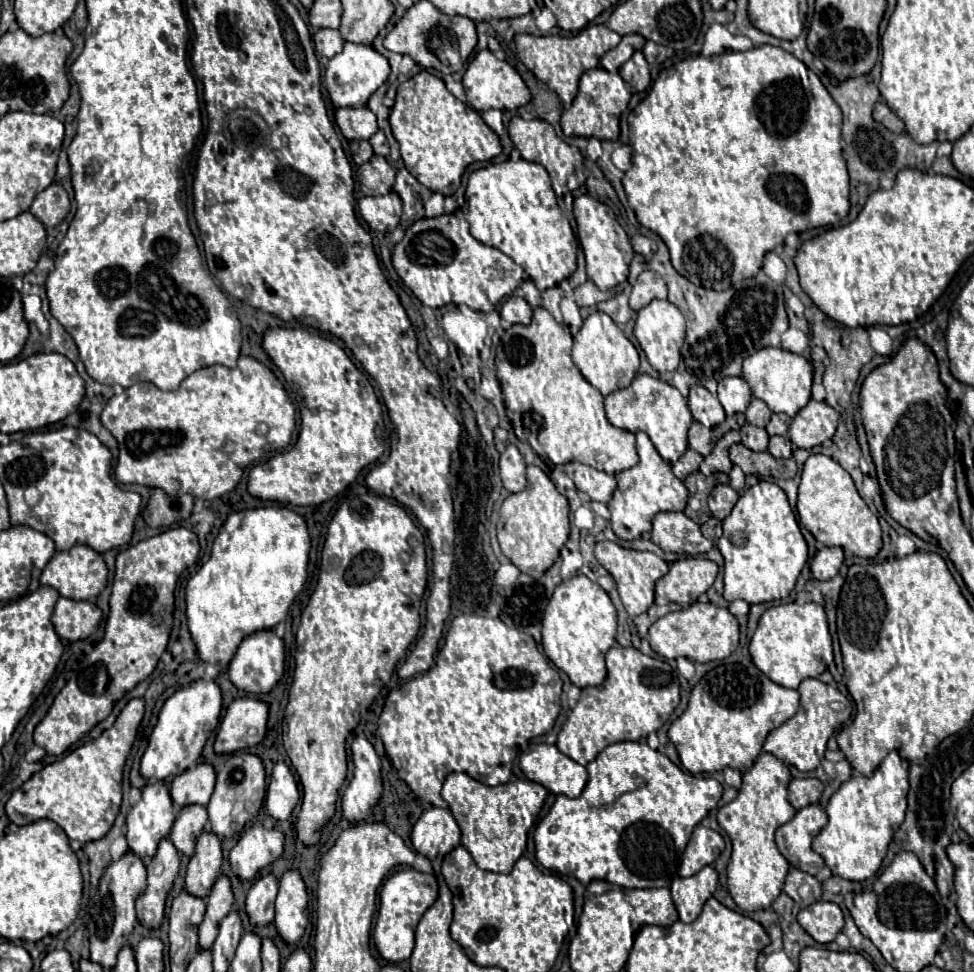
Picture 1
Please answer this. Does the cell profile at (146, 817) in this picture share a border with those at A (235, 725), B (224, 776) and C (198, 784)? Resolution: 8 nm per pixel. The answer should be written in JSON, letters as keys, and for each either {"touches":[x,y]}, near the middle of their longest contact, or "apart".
{"A":"apart","B":"apart","C":{"touches":[171,797]}}

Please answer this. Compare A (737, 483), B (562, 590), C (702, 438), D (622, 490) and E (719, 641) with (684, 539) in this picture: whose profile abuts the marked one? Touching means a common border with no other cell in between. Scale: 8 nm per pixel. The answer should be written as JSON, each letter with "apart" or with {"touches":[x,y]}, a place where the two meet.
{"A":"apart","B":"apart","C":"apart","D":{"touches":[660,512]},"E":"apart"}

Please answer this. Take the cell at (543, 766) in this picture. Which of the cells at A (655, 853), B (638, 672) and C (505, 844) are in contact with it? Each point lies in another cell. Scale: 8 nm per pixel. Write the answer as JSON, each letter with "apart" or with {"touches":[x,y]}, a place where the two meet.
{"A":{"touches":[581,791]},"B":{"touches":[569,756]},"C":{"touches":[539,784]}}

